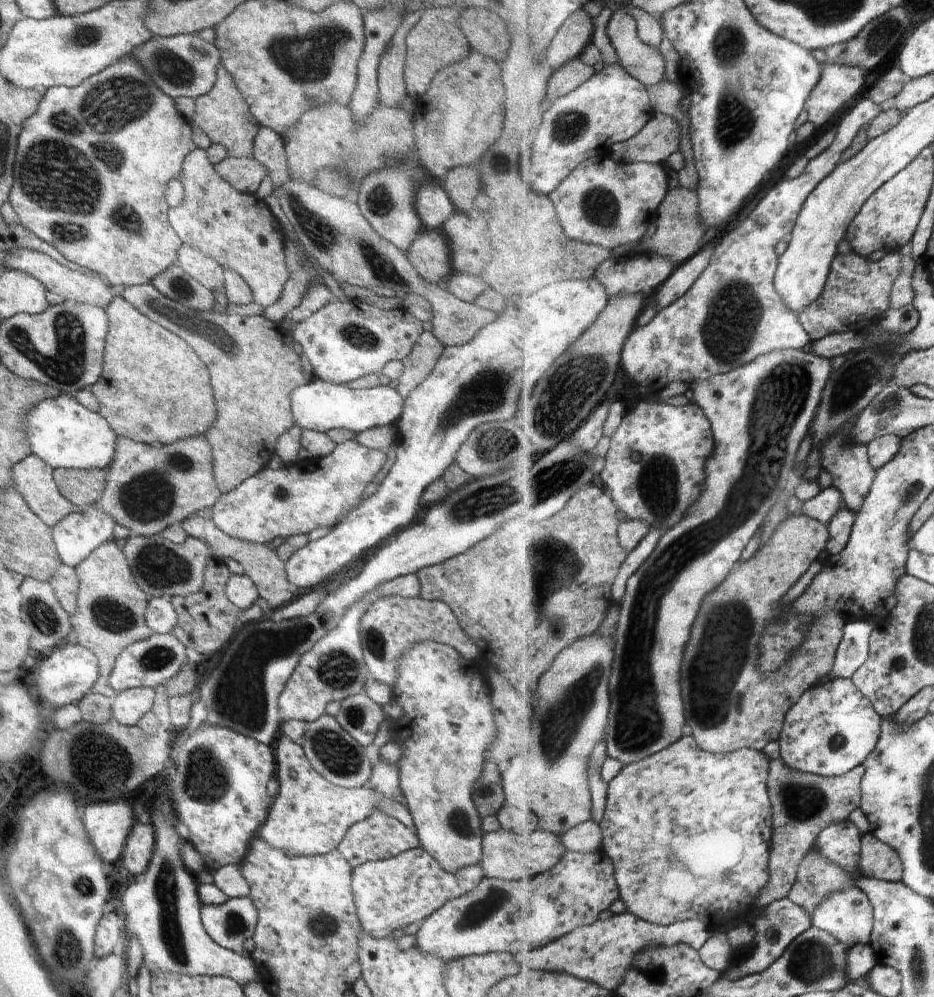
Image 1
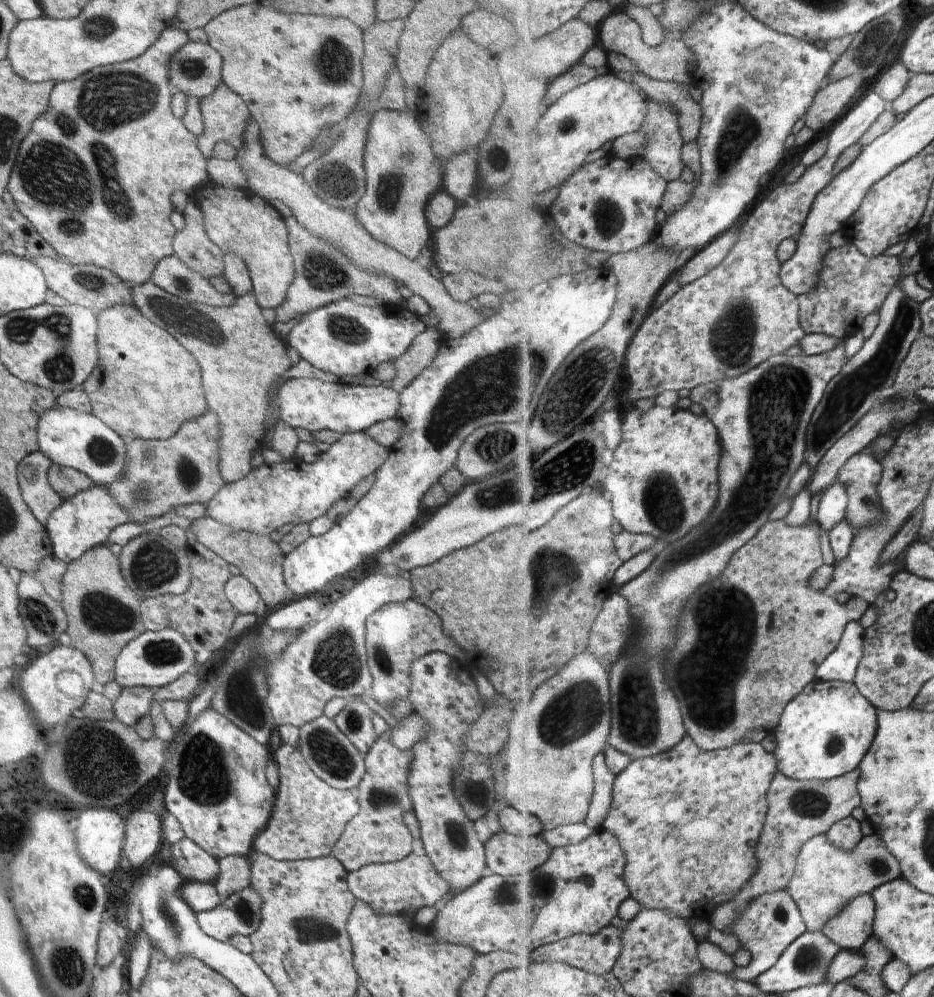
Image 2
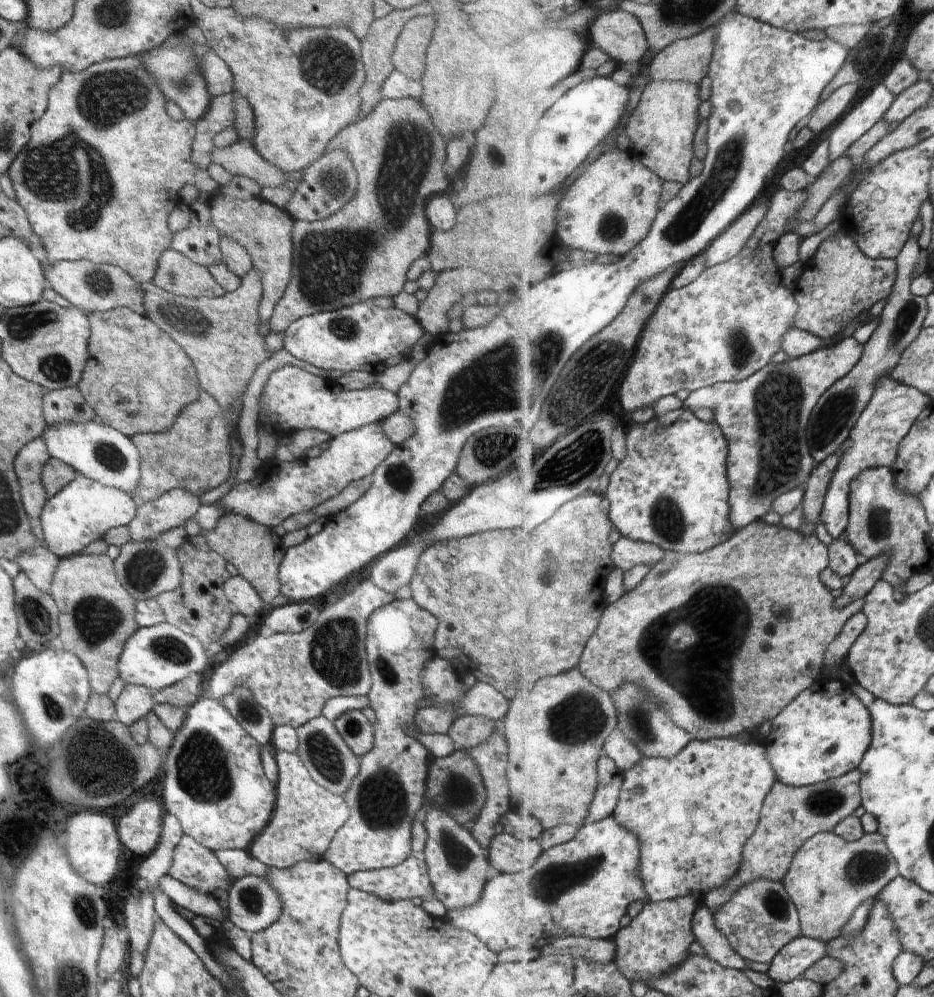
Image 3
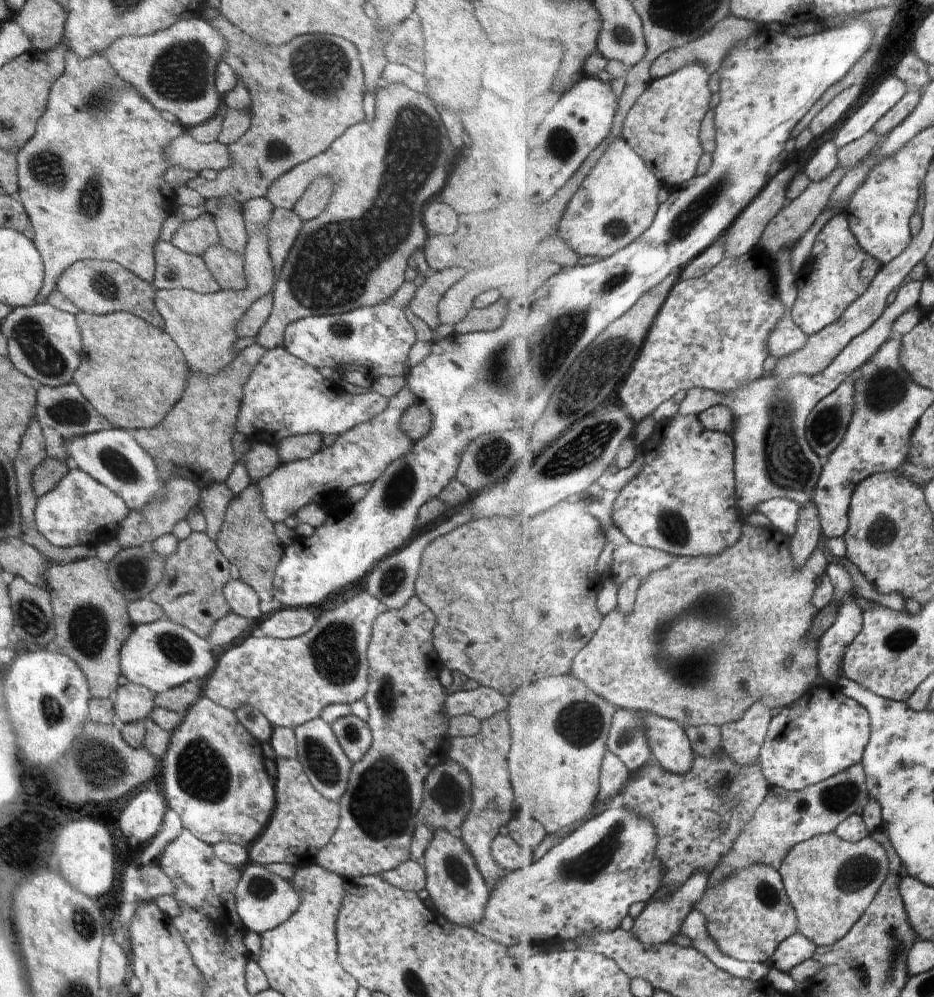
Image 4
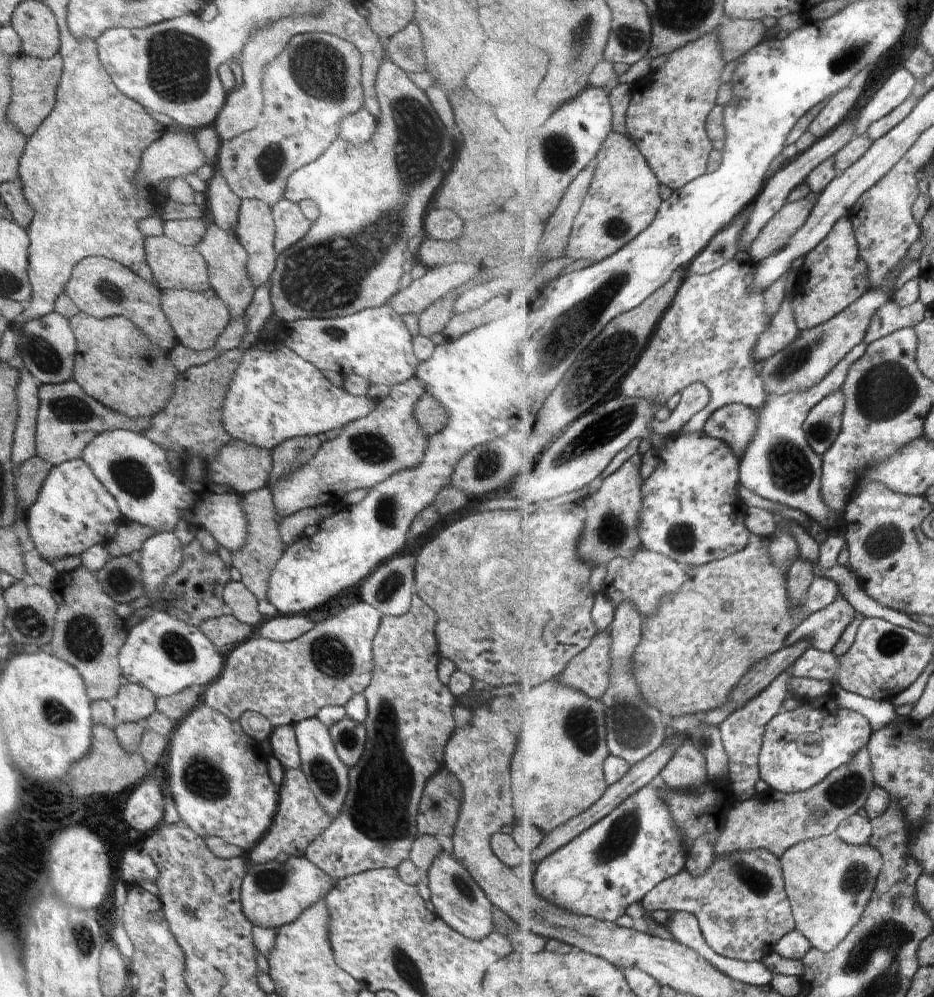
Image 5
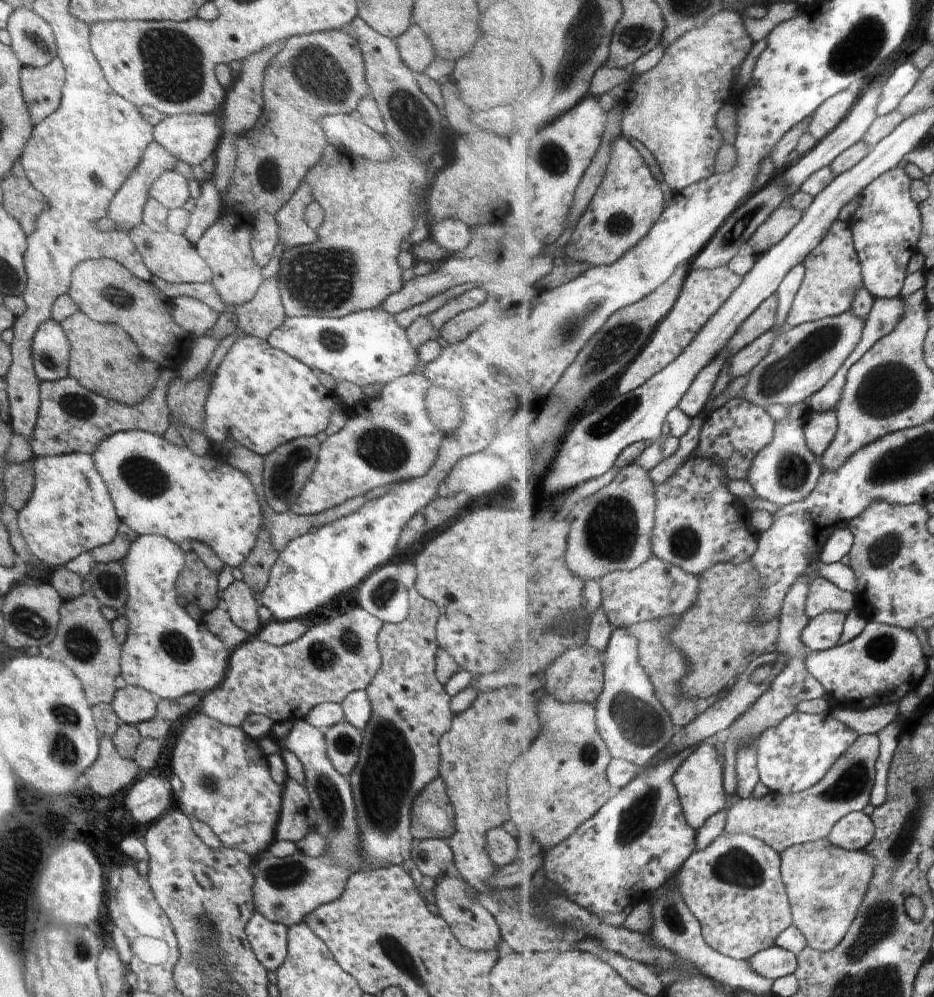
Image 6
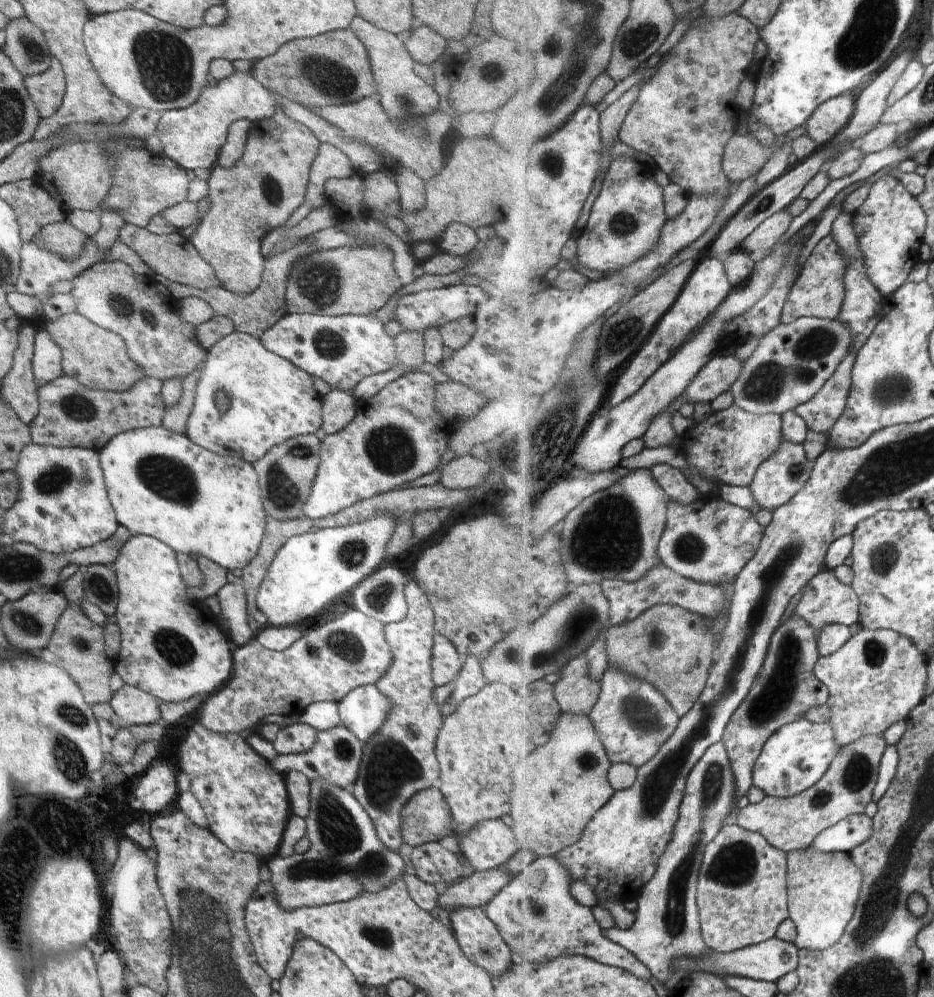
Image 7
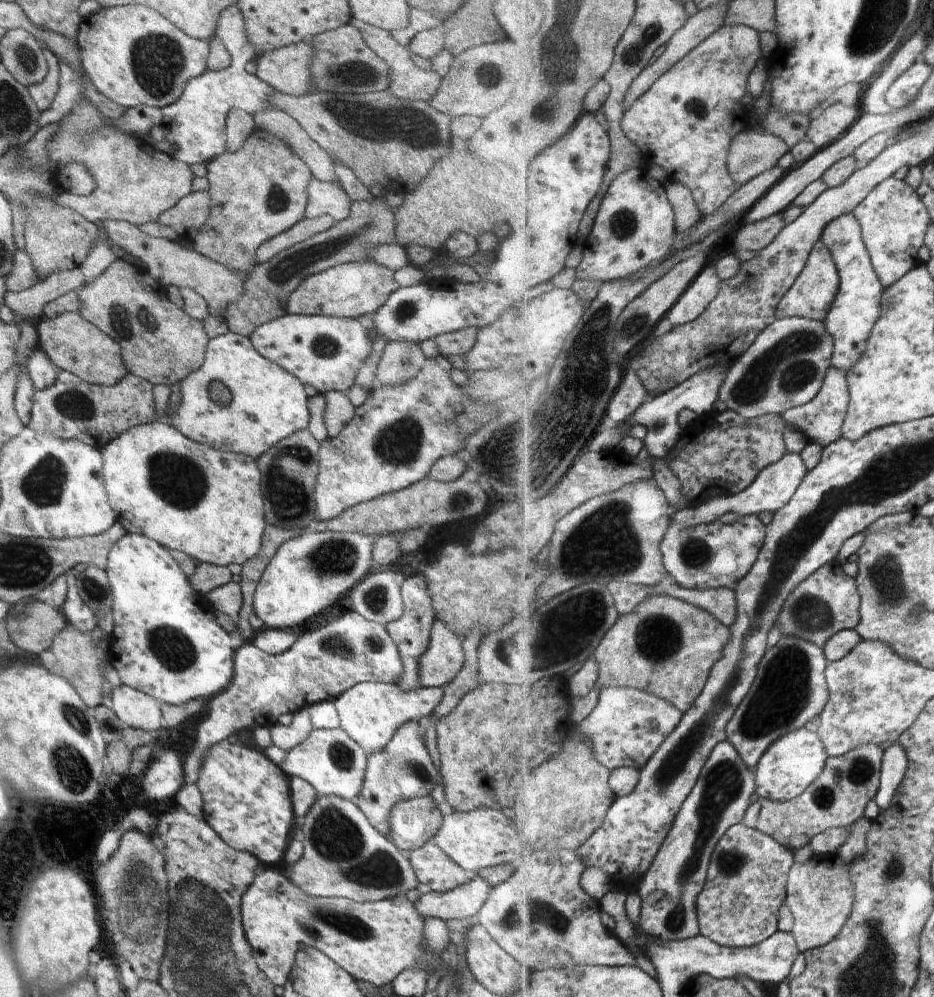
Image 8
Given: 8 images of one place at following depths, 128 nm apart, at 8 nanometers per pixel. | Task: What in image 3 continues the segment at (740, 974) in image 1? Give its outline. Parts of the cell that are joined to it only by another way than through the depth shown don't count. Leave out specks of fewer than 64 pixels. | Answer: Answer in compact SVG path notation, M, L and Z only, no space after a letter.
M760 878L742 890L732 902L716 913L717 926L728 936L734 948L754 963L771 962L790 944L802 936L801 911L792 900L784 882Z

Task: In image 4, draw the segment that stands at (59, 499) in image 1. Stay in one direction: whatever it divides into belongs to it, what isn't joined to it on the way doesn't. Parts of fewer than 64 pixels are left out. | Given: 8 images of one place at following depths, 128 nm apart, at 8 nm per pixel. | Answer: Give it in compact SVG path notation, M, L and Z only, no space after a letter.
M34 416L34 418L30 420L30 424L28 425L28 428L26 428L24 436L22 436L20 446L16 453L16 458L13 462L13 470L16 474L17 480L22 524L22 538L19 539L26 542L26 544L30 544L30 546L34 546L34 548L38 550L38 552L40 552L50 564L68 564L68 562L78 562L78 560L92 558L97 553L96 546L82 545L65 549L58 548L52 546L42 534L39 534L39 530L35 524L35 508L36 504L38 504L38 498L36 494L34 494L34 488L32 488L32 473L34 472L34 468L36 468L36 466L38 466L46 457L48 457L48 454L46 454L46 448L44 446L44 436L41 432L40 424L38 424L37 416Z

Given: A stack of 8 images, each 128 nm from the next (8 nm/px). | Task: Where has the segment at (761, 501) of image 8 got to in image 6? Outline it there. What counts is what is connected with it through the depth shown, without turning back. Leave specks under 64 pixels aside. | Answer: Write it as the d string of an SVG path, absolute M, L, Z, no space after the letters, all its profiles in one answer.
M807 400L790 406L790 420L777 422L777 433L773 442L761 450L750 468L748 480L761 498L785 507L795 502L806 502L810 494L814 494L814 490L818 488L825 468L821 458L812 452L805 430L809 417L814 413Z

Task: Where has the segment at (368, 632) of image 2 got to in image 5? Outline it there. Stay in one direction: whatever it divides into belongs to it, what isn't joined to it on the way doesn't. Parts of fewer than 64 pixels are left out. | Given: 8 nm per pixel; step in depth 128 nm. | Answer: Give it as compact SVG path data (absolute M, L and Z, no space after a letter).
M417 594L411 598L410 610L399 617L383 616L380 621L380 626L373 638L373 652L372 652L372 678L370 684L363 692L364 698L367 702L367 719L364 721L366 728L366 744L364 752L362 752L362 758L358 761L356 766L352 766L349 769L349 790L346 795L346 800L342 804L342 810L338 814L338 818L332 821L332 824L328 827L328 830L324 834L320 834L314 842L310 842L310 846L304 850L304 857L306 857L314 866L317 866L322 872L326 872L330 878L341 879L342 877L349 877L355 874L360 874L369 870L376 869L397 869L398 865L409 858L409 852L411 851L414 840L418 838L417 820L419 802L421 794L426 781L438 772L444 766L444 746L450 735L456 730L457 724L453 717L453 706L456 703L456 698L450 692L447 685L442 684L437 675L437 666L439 663L439 646L435 635L435 626L438 622L437 614L435 610L432 610Z

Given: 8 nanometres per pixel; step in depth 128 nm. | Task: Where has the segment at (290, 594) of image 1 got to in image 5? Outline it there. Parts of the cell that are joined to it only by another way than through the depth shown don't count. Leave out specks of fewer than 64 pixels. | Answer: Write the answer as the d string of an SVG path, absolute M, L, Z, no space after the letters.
M267 486L260 490L252 490L241 494L242 506L246 512L246 544L240 550L230 552L232 566L241 574L241 583L258 599L266 600L268 598L268 585L270 573L274 570L276 562L282 558L286 546L280 538L276 520L276 511L272 502L271 491Z

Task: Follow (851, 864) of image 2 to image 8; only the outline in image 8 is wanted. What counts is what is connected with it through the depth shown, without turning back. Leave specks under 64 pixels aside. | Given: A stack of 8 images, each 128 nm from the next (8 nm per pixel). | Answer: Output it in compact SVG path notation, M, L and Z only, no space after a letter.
M817 854L804 864L795 864L789 878L789 901L796 918L794 936L801 952L830 944L846 928L856 906L856 886L842 854Z

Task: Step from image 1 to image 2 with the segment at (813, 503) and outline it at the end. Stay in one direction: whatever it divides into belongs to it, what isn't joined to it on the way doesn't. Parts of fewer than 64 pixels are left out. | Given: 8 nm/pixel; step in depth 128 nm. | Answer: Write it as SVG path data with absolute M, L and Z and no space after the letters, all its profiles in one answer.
M835 481L823 494L818 514L821 526L828 532L836 528L836 524L847 520L849 514L849 490L840 481Z

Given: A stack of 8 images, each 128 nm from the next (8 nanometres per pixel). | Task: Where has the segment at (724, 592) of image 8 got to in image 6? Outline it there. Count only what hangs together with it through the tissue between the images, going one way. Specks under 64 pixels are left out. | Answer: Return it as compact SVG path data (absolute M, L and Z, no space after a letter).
M656 555L636 570L610 572L601 579L601 583L604 594L603 606L615 629L658 618L680 617L696 606L701 597L699 576L690 574L684 568L670 564Z

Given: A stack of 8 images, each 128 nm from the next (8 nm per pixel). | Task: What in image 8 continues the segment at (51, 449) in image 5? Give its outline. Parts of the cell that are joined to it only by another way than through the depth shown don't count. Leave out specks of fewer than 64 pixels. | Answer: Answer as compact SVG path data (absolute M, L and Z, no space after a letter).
M59 370L52 386L34 393L29 427L58 440L78 440L101 449L129 428L161 418L156 414L152 388L154 385L148 380L132 373L126 374L114 386L100 386Z

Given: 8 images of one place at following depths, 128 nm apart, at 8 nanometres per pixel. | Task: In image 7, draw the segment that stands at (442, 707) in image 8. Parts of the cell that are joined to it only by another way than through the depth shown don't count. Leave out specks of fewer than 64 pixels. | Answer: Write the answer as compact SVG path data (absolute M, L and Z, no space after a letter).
M467 656L462 663L459 675L448 684L452 688L452 694L449 696L448 701L456 707L462 700L478 694L484 688L484 685L487 684L486 679L482 676L478 658Z

